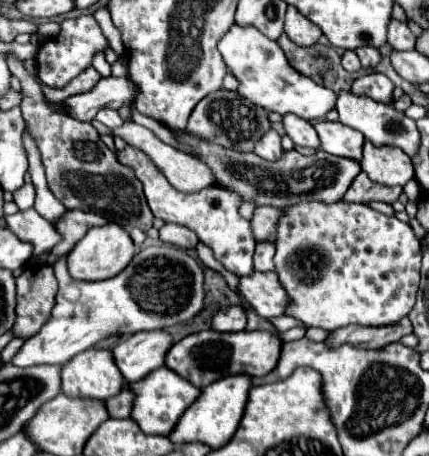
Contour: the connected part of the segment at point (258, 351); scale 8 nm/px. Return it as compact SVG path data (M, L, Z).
M203 330L191 334L177 342L165 356L165 366L179 376L193 382L197 388L205 388L211 382L231 376L231 374L249 374L249 376L265 376L275 368L275 360L279 360L279 348L283 346L281 338L273 332L231 332L221 334L215 330Z

